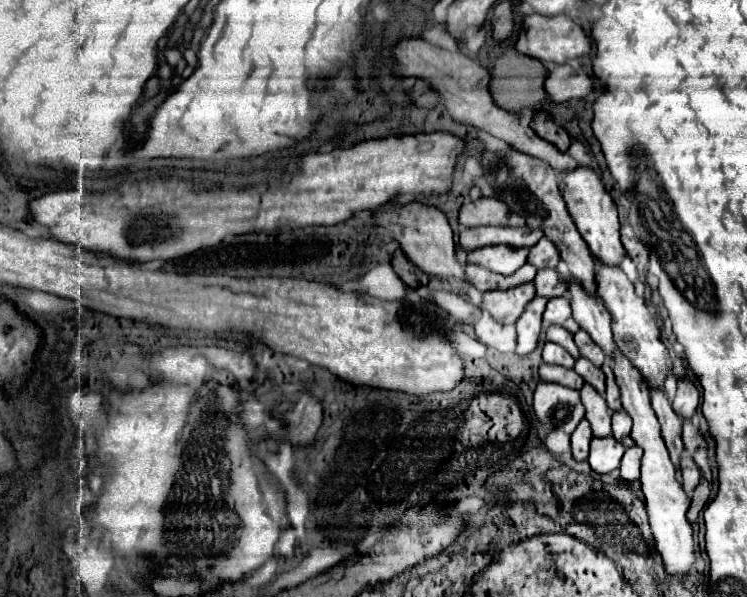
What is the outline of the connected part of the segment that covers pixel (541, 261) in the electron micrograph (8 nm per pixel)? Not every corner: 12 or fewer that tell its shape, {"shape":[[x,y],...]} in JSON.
{"shape":[[541,238],[529,250],[535,268],[557,268],[557,246]]}

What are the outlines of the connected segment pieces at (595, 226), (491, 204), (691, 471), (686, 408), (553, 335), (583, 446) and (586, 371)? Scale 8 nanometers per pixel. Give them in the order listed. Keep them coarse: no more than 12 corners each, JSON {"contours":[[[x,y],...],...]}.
{"contours":[[[587,166],[563,180],[565,202],[593,258],[619,268],[615,202]],[[479,198],[461,208],[463,226],[523,226],[501,198]],[[683,458],[683,488],[693,494],[701,480],[695,460]],[[689,378],[677,380],[673,410],[691,418],[699,390]],[[549,326],[547,340],[563,346],[573,358],[579,350],[573,334],[565,328]],[[583,418],[571,434],[575,460],[587,460],[593,432]],[[587,358],[575,362],[575,372],[605,396],[605,374]]]}

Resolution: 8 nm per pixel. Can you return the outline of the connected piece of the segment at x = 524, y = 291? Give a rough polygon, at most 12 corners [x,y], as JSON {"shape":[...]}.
{"shape":[[533,282],[483,294],[483,310],[515,322],[535,296]]}

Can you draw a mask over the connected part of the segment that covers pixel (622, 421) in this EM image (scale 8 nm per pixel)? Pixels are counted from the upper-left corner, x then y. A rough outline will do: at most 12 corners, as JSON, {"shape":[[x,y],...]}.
{"shape":[[625,410],[613,414],[613,436],[633,446],[631,418]]}

